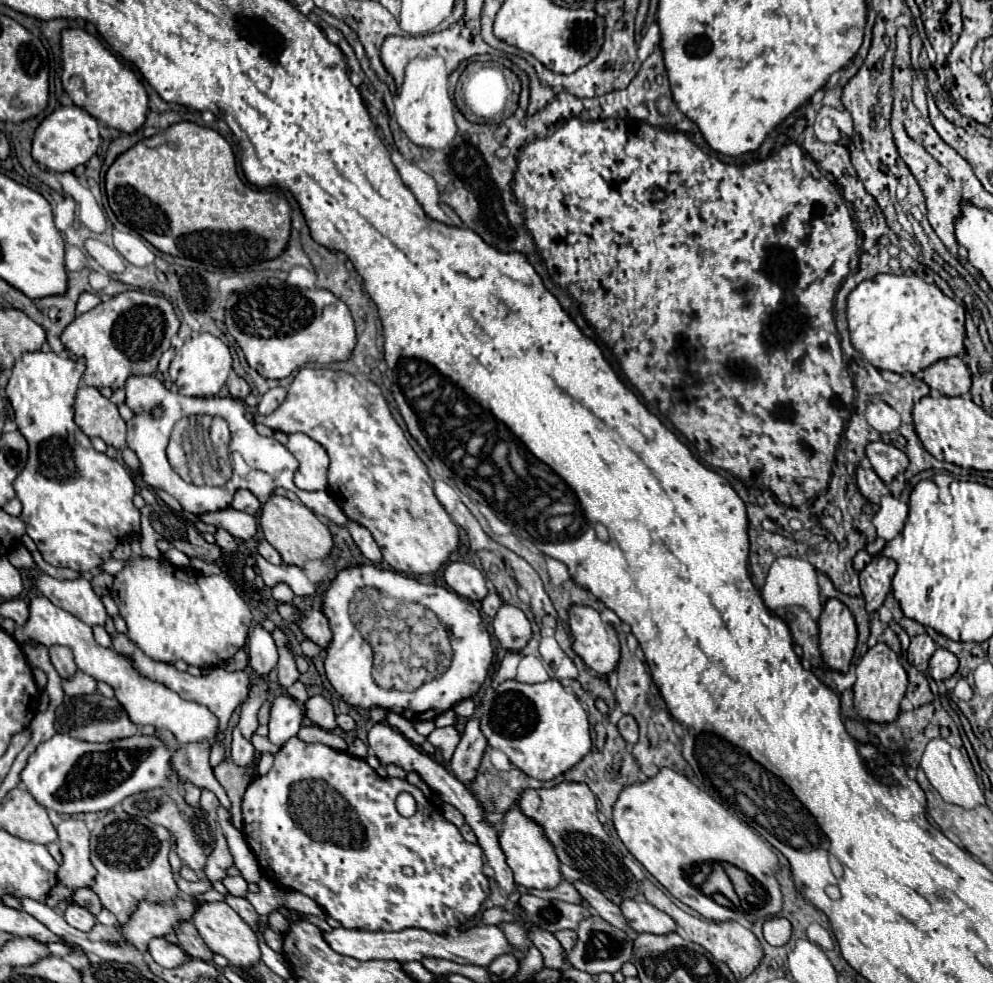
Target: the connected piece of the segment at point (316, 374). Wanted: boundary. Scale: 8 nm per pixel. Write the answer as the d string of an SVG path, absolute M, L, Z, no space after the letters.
M301 368L289 386L285 402L273 414L255 414L255 424L265 424L283 434L303 432L327 450L331 460L327 492L349 520L367 526L383 560L393 570L433 574L457 548L457 526L433 494L427 466L409 446L373 382L359 382L341 370Z

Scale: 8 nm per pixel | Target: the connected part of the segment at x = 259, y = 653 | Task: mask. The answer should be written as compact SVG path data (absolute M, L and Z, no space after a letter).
M255 624L249 632L249 666L259 674L267 676L277 666L277 648L271 638L271 632L267 632L261 624Z

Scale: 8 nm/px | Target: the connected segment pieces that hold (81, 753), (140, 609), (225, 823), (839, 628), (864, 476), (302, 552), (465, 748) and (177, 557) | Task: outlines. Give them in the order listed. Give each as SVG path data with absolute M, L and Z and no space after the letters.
M137 732L131 738L113 740L107 744L91 744L69 738L67 734L55 734L41 742L29 756L21 782L27 792L47 810L59 814L83 814L111 810L123 798L151 790L157 786L179 788L179 780L171 770L171 750L155 736L143 736Z
M133 558L129 566L125 566L113 582L111 596L119 606L119 614L127 622L127 636L143 650L151 660L173 664L177 660L185 660L187 664L209 668L219 662L227 662L239 648L245 646L247 630L251 626L251 610L247 602L239 596L235 584L221 576L197 576L189 570L179 570L171 566L167 560L153 558Z
M219 806L217 808L217 820L219 820L219 828L227 840L227 846L229 846L229 852L231 852L231 858L233 858L233 864L235 868L241 872L241 876L247 880L247 882L259 882L263 872L259 868L259 862L255 860L255 854L251 852L247 840L243 838L243 834L231 826L229 822L229 812Z
M827 600L819 618L819 648L823 662L835 672L849 672L857 644L857 626L845 604Z
M859 466L857 472L855 472L855 476L857 476L857 488L859 488L859 492L861 492L869 502L879 504L881 496L889 494L889 488L887 488L885 482L875 474L873 468L863 468L863 466Z
M271 496L263 506L261 506L261 518L259 524L265 532L265 540L281 554L283 562L289 566L299 566L303 568L305 562L309 560L323 560L329 556L333 548L331 532L329 528L301 502L293 502L283 496Z
M469 720L467 730L461 736L459 746L455 748L451 770L470 791L475 780L475 768L479 768L479 760L483 758L487 740L479 730L479 720Z
M172 547L169 551L164 553L163 556L177 567L189 567L189 557L175 547Z

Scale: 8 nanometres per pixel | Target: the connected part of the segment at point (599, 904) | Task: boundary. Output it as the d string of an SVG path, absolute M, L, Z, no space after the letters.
M573 880L571 884L577 888L577 892L583 896L583 900L587 900L587 902L599 912L599 916L601 916L603 920L607 920L607 922L613 924L615 928L621 928L621 930L627 930L627 932L631 930L631 928L627 926L627 920L623 918L619 906L613 904L613 902L609 902L597 888L593 888L593 886L589 886L589 884L583 884L581 880Z

